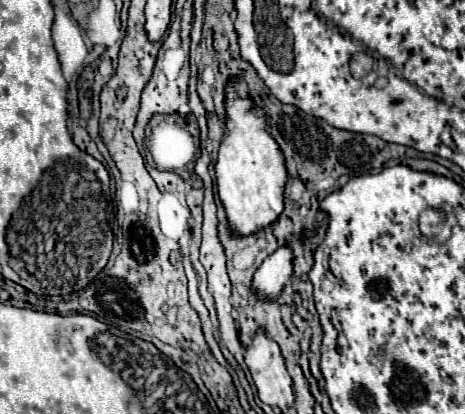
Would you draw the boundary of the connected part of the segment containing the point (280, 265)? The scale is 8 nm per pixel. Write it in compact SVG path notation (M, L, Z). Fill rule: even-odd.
M289 245L269 255L259 267L259 271L253 275L253 287L259 293L265 293L267 299L275 299L293 277L291 261L293 261L293 249Z

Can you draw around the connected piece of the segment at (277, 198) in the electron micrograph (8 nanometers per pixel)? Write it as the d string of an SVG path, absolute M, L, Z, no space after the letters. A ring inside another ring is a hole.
M237 81L227 85L227 133L215 163L219 197L225 205L231 227L239 235L251 235L261 227L271 225L283 211L283 187L287 183L287 169L277 141L267 131L267 121L251 109L249 97L239 97Z

